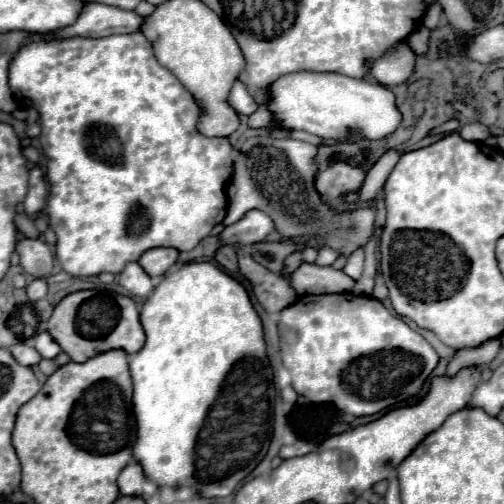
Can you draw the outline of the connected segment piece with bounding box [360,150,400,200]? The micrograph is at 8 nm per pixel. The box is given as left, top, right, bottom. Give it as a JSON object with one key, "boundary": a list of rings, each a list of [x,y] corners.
{"boundary":[[[388,150],[376,164],[374,168],[368,172],[366,180],[364,180],[364,186],[362,186],[362,194],[360,194],[360,200],[372,200],[384,186],[388,174],[392,172],[392,168],[396,166],[400,154],[396,150]]]}

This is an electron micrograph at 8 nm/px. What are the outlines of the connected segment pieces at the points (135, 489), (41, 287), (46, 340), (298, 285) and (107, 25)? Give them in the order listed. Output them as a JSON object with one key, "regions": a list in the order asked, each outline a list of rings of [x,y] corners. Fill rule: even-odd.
{"regions":[[[[128,464],[118,476],[118,488],[122,496],[140,496],[144,484],[144,472],[140,464]]],[[[42,278],[32,280],[32,282],[26,286],[26,294],[28,294],[28,298],[30,298],[32,302],[44,298],[46,292],[48,292],[48,284],[46,284],[46,280],[42,280]]],[[[40,332],[36,336],[36,350],[40,352],[42,358],[56,358],[62,352],[62,348],[52,340],[48,332]]],[[[302,264],[290,278],[294,290],[304,294],[332,294],[332,292],[350,292],[356,284],[354,278],[346,274],[336,274],[334,270],[322,270],[316,264]]],[[[86,4],[80,18],[76,24],[58,30],[58,36],[88,36],[88,38],[100,38],[100,36],[110,36],[110,34],[128,34],[128,32],[138,32],[140,26],[144,24],[144,16],[138,16],[134,10],[124,10],[108,4]]]]}

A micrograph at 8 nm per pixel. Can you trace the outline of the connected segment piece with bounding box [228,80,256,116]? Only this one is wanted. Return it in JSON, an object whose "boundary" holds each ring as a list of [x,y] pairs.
{"boundary":[[[240,80],[234,84],[228,102],[232,104],[232,108],[238,114],[244,114],[244,116],[250,116],[256,110],[256,100],[252,100],[252,96],[248,96],[248,90],[244,88],[244,84],[240,84]]]}

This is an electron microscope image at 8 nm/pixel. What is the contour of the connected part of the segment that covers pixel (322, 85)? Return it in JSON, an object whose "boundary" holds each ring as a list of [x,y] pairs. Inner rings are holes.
{"boundary":[[[296,72],[276,80],[272,84],[272,112],[280,116],[284,128],[306,130],[336,142],[348,138],[352,132],[368,140],[382,140],[394,134],[402,122],[396,96],[386,86],[330,72]]]}

